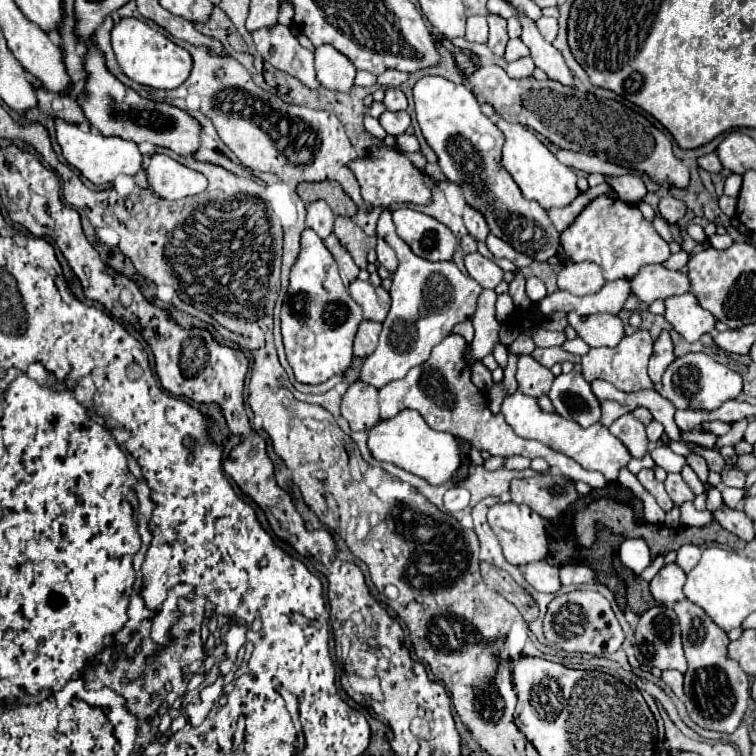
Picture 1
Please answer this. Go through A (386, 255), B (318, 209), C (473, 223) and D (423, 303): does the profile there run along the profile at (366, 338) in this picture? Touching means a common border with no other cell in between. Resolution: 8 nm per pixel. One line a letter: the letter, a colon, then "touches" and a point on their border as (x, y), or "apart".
A: apart
B: apart
C: apart
D: touches (377, 343)

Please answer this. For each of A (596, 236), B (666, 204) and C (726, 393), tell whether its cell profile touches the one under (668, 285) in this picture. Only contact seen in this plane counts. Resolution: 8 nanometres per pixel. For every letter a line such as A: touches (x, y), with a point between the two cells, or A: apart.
A: touches (643, 266)
B: apart
C: apart

